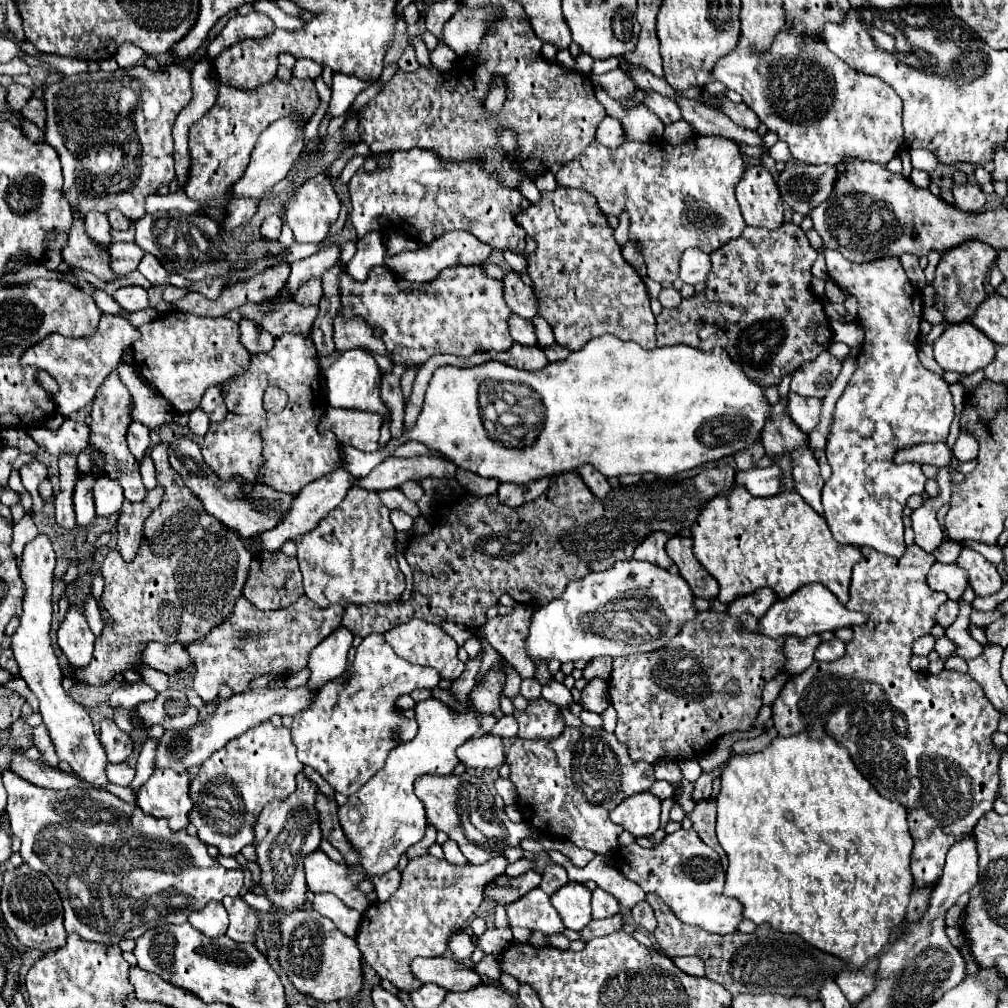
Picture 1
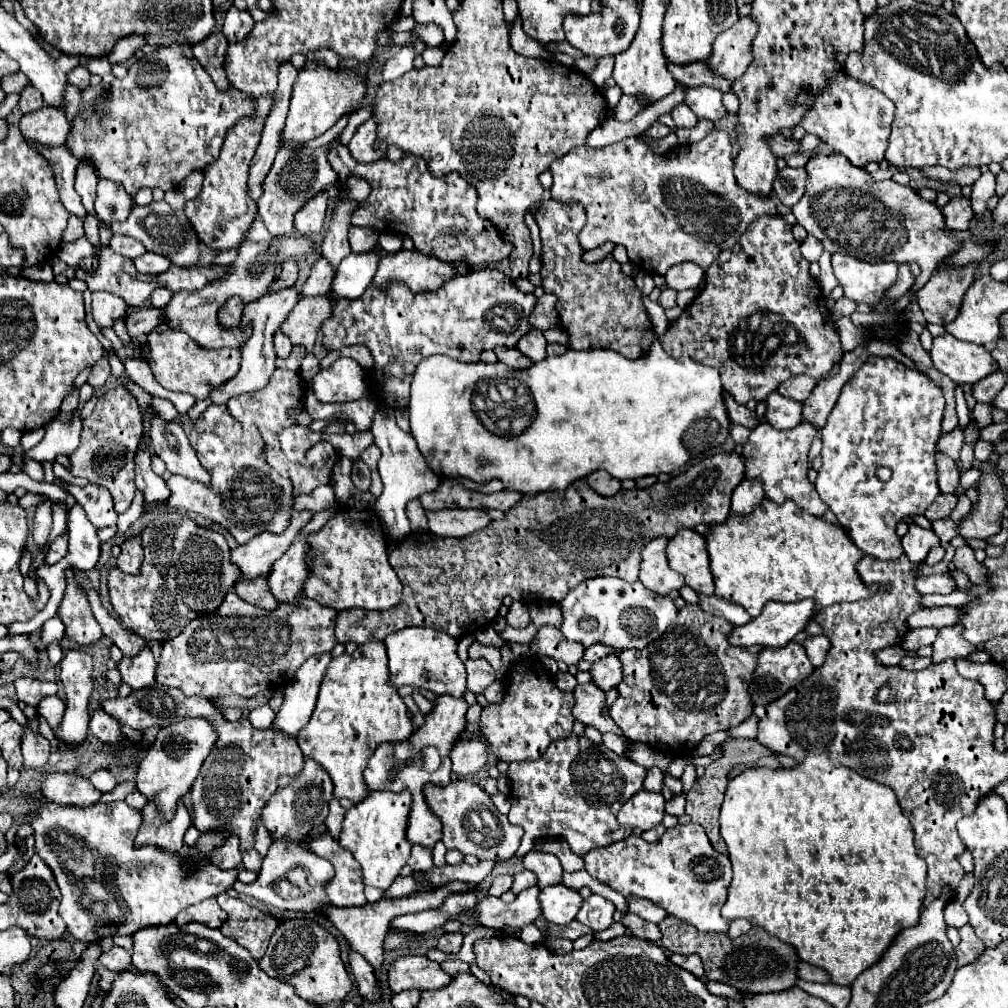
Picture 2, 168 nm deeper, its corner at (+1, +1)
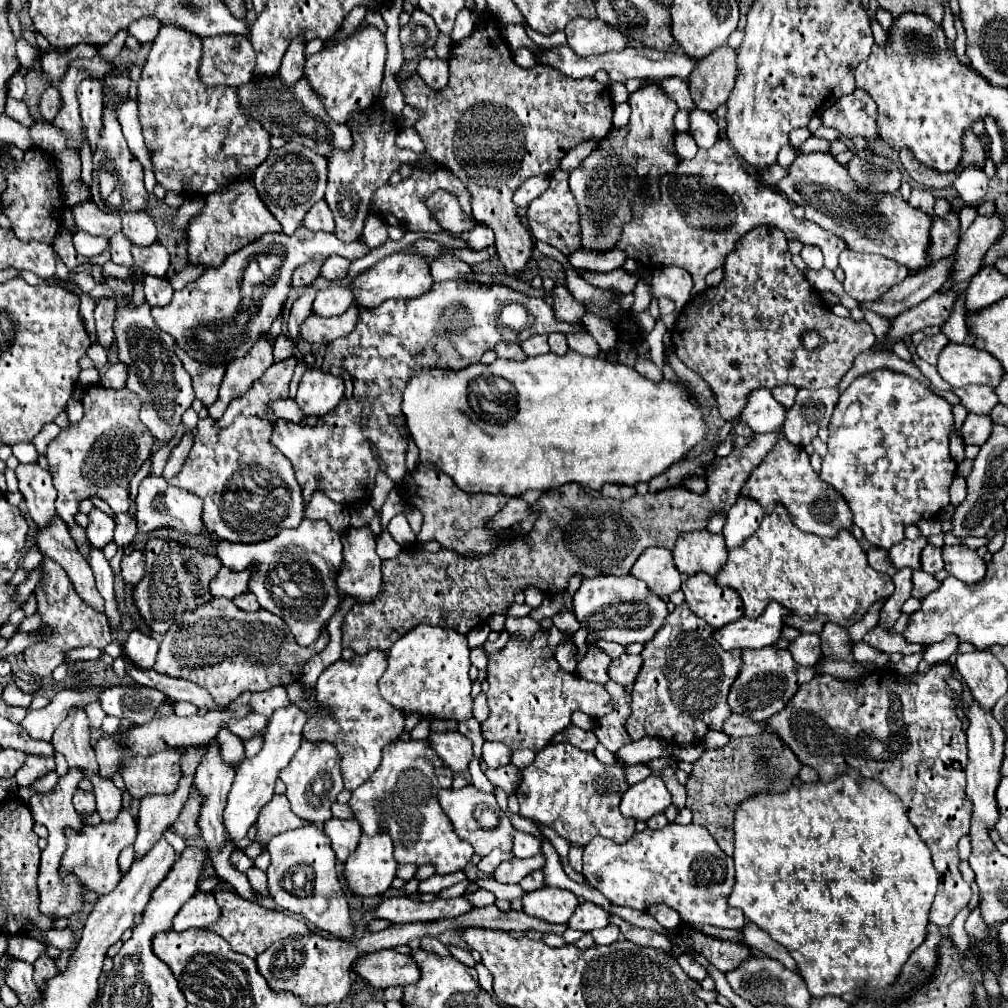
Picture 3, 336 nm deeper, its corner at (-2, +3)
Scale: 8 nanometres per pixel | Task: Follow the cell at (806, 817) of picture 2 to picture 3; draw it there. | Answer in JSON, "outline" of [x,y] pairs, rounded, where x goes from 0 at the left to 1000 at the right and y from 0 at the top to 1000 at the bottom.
{"outline":[[[835,767],[829,769],[825,775],[810,775],[810,777],[796,777],[786,779],[784,785],[768,787],[760,785],[754,789],[746,789],[744,793],[736,795],[730,801],[728,807],[728,858],[730,858],[730,876],[728,884],[722,890],[724,900],[736,902],[742,914],[750,916],[754,922],[758,922],[768,934],[778,938],[788,953],[792,955],[792,965],[798,969],[802,983],[806,989],[817,989],[821,985],[835,987],[849,979],[879,979],[883,977],[889,967],[893,965],[893,959],[899,955],[901,947],[915,938],[919,930],[921,920],[921,902],[929,888],[931,878],[931,866],[925,858],[923,842],[913,834],[909,820],[903,816],[899,803],[889,787],[879,783],[869,773],[857,773],[849,767]]]}

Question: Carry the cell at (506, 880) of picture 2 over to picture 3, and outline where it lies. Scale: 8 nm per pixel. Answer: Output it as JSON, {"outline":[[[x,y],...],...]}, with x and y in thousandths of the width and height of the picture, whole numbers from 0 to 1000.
{"outline":[[[472,882],[468,888],[464,888],[464,892],[474,900],[478,900],[478,898],[488,898],[490,894],[492,894],[492,890],[490,890],[490,886],[488,884],[482,884],[482,882]]]}

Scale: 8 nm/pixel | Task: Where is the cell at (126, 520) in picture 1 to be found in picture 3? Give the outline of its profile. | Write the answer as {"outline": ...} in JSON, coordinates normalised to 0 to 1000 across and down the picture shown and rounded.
{"outline":[[[133,545],[131,549],[123,551],[121,559],[119,559],[119,564],[121,564],[123,576],[135,580],[143,572],[143,549]]]}

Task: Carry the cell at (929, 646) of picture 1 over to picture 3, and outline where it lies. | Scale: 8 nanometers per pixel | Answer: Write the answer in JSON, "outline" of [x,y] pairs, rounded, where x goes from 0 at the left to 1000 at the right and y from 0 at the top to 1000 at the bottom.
{"outline":[[[853,636],[853,638],[847,640],[847,654],[849,654],[849,656],[853,654],[853,658],[865,656],[865,658],[869,658],[871,662],[879,662],[879,660],[883,658],[883,650],[881,650],[881,648],[873,646],[873,644],[857,638],[857,636]]]}

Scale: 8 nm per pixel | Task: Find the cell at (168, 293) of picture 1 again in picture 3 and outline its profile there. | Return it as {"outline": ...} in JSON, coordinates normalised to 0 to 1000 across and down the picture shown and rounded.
{"outline":[[[145,273],[143,291],[145,291],[145,299],[149,305],[163,305],[171,299],[173,287],[169,285],[167,277],[157,277],[157,275]]]}

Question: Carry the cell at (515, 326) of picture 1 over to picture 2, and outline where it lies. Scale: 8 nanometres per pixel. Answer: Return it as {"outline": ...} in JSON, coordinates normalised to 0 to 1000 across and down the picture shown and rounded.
{"outline":[[[527,326],[521,334],[517,334],[517,338],[515,338],[515,342],[513,342],[513,346],[515,346],[521,354],[525,354],[529,360],[541,356],[541,352],[543,352],[543,350],[541,350],[541,344],[543,344],[543,338],[541,338],[537,326]]]}

